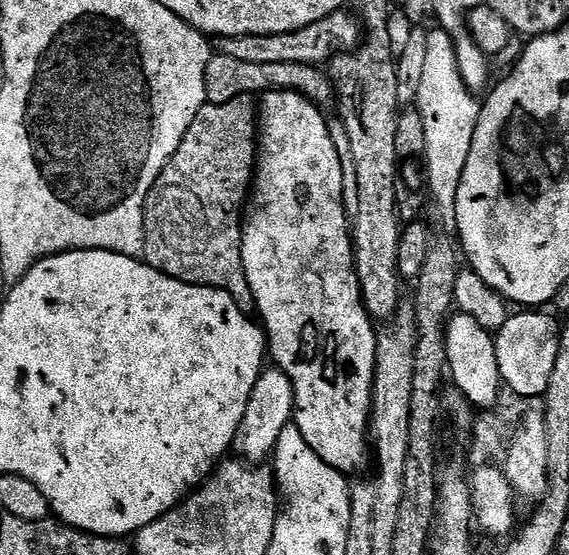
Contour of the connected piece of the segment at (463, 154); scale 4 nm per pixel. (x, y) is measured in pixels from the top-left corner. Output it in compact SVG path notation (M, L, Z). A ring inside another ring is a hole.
M440 27L426 34L428 51L424 62L424 75L420 78L420 91L416 108L424 119L424 143L426 144L426 179L432 205L438 208L438 217L447 234L457 234L456 191L460 191L460 179L464 175L464 163L468 163L468 151L472 151L472 135L476 135L476 123L482 106L479 98L464 83L460 67L456 63L456 47L453 39Z

